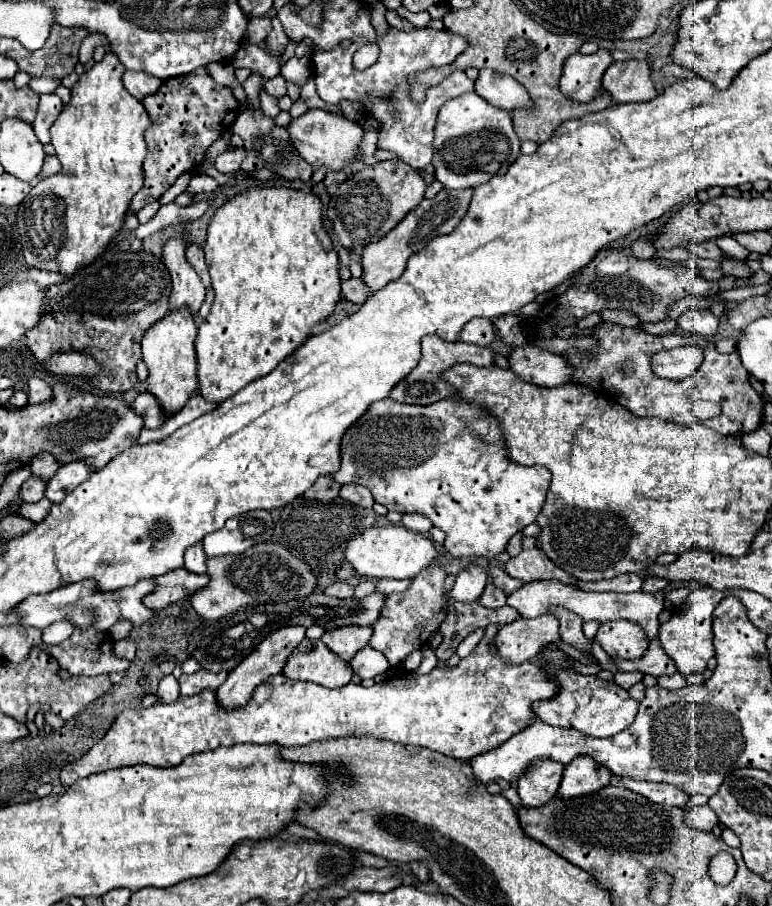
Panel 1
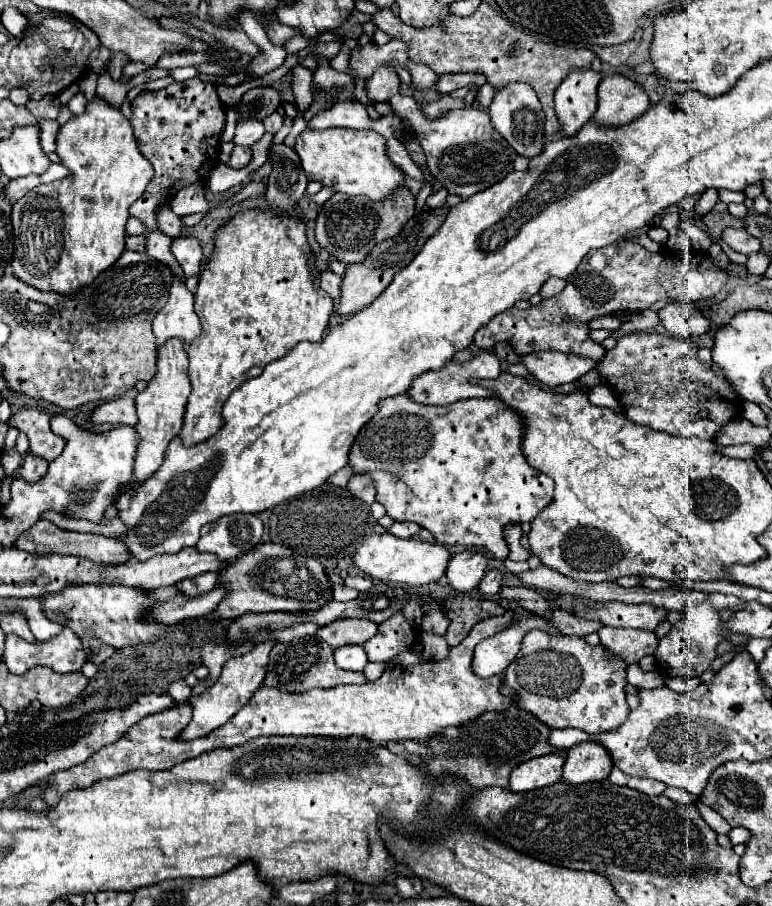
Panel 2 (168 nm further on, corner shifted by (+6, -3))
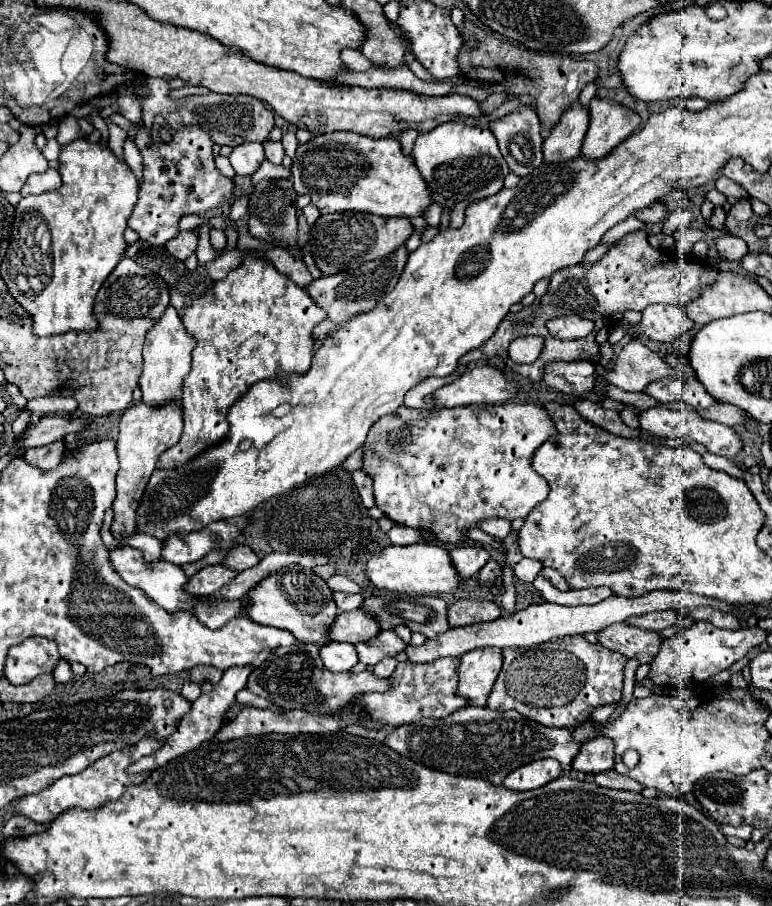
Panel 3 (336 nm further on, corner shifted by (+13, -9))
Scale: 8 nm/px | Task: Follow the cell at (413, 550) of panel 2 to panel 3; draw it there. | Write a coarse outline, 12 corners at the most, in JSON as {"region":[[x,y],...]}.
{"region":[[384,546],[366,562],[374,586],[444,594],[460,584],[448,550]]}

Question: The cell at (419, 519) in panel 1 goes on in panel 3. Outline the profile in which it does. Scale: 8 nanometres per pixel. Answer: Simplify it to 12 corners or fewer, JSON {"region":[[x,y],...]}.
{"region":[[394,524],[388,532],[392,544],[414,544],[420,530]]}

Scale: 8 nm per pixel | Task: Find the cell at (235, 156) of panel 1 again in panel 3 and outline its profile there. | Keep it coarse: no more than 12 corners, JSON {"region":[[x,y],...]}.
{"region":[[260,142],[236,146],[230,164],[238,176],[250,176],[264,160]]}

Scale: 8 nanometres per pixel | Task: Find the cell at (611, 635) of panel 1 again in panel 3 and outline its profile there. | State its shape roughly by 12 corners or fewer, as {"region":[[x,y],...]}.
{"region":[[628,624],[598,632],[598,642],[640,664],[660,650],[658,632]]}

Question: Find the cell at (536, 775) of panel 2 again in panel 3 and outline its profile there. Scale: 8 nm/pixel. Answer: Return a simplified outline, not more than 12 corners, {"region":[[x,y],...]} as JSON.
{"region":[[530,762],[508,774],[508,790],[534,790],[556,780],[558,762]]}

